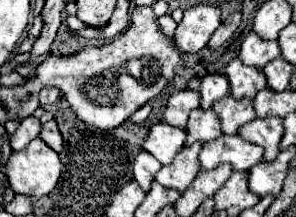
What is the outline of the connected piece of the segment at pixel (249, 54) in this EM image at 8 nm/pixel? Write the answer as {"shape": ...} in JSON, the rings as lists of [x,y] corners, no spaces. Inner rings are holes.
{"shape":[[[248,33],[240,47],[240,61],[244,65],[262,69],[266,63],[280,57],[280,49],[276,41],[262,41],[256,33]]]}

